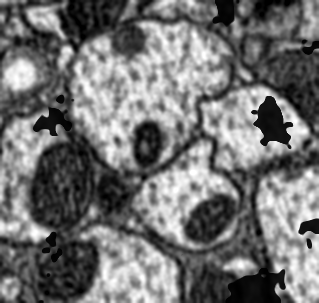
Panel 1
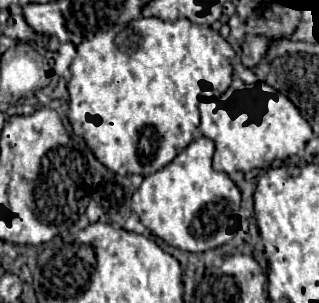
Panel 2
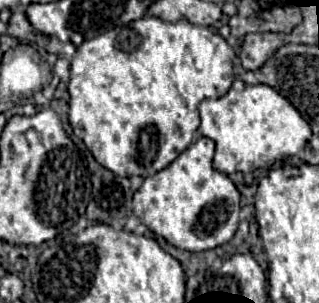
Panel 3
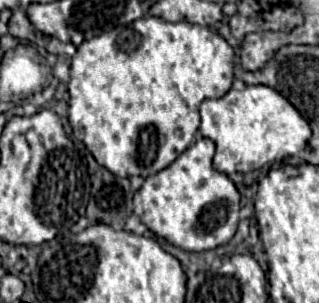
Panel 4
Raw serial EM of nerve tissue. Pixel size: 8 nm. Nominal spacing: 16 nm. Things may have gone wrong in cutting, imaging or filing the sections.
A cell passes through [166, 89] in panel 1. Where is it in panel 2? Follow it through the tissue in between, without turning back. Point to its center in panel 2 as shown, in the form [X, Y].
[135, 91]

